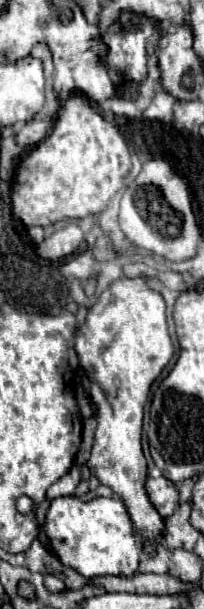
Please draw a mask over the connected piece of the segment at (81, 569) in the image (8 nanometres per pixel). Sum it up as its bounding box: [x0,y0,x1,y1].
[40,496,140,578]

